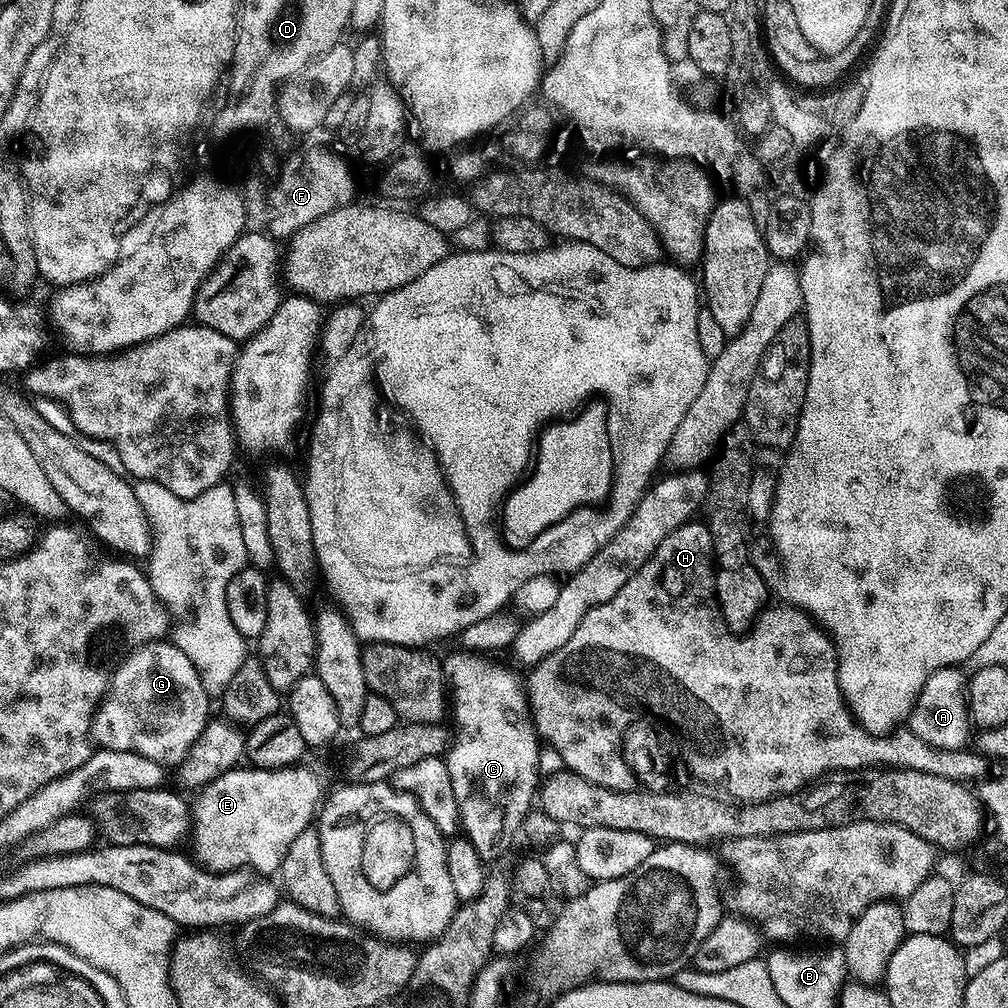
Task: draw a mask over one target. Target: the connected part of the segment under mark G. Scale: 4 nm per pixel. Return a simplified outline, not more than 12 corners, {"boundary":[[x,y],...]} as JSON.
{"boundary":[[175,642],[137,648],[92,731],[179,766],[210,697]]}

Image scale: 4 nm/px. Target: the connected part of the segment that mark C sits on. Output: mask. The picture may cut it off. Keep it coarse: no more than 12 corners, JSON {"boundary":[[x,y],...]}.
{"boundary":[[443,657],[463,835],[484,862],[534,808],[542,747],[526,688]]}

